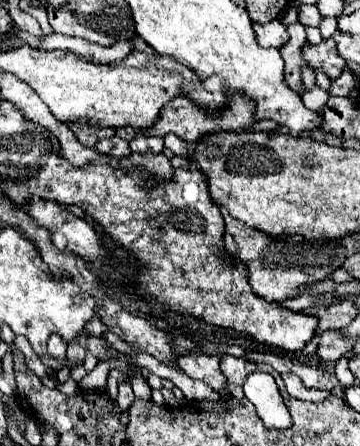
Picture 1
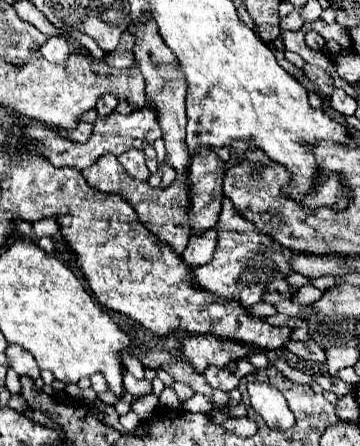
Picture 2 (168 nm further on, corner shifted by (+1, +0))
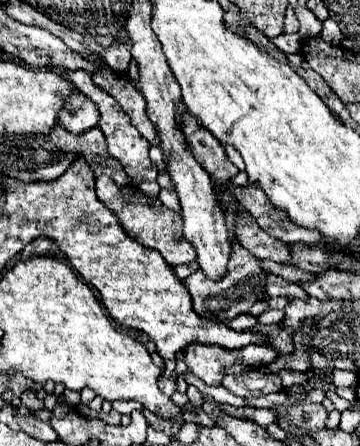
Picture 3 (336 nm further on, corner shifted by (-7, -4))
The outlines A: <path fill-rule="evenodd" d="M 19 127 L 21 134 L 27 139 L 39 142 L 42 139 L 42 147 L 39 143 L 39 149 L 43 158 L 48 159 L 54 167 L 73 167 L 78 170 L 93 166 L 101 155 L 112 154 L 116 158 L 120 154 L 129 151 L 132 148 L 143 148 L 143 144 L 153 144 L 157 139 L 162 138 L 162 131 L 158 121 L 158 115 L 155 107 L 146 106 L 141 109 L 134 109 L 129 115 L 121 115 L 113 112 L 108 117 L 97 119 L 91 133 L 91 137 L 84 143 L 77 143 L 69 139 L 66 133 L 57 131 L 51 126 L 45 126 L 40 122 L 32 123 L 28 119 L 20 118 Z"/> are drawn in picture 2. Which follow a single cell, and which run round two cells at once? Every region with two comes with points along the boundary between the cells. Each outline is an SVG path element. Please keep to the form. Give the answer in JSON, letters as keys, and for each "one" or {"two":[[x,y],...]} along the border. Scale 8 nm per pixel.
{"A":"one"}

